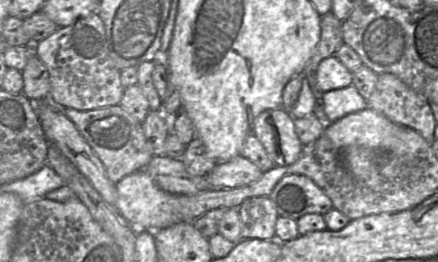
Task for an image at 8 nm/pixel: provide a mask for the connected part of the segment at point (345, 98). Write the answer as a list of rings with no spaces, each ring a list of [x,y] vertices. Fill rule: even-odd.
[[[353,83],[346,87],[322,94],[324,111],[330,122],[335,122],[348,114],[359,112],[368,107]]]

